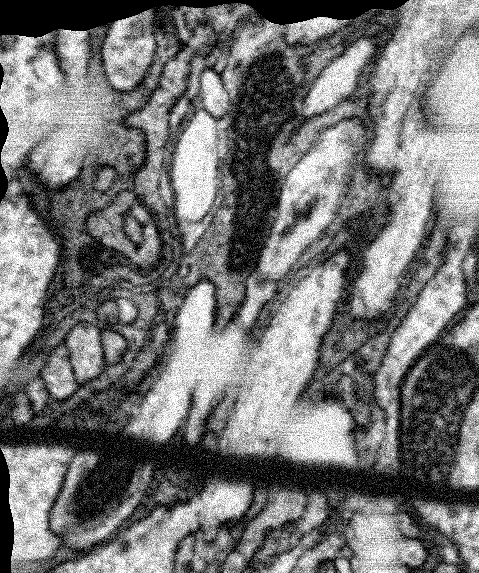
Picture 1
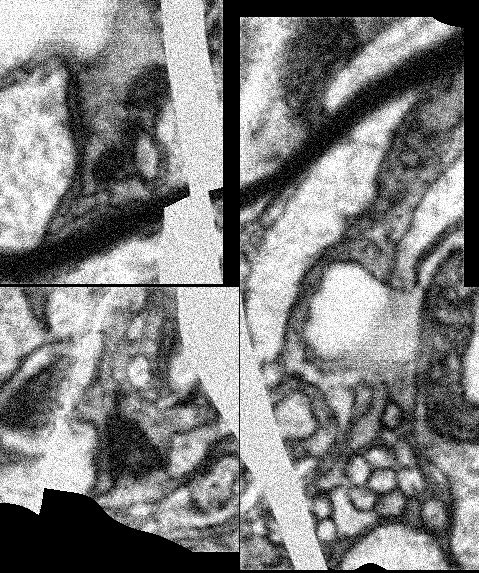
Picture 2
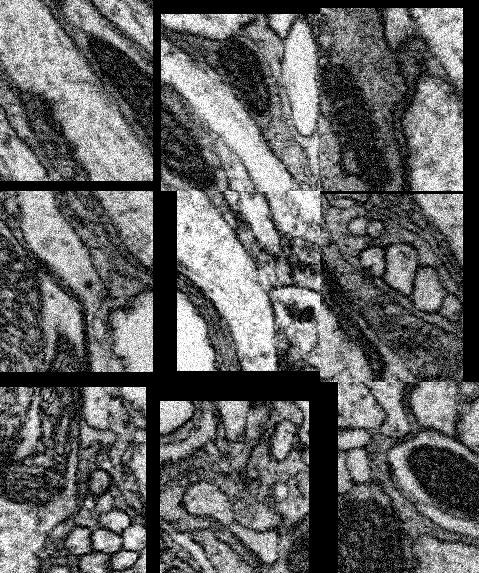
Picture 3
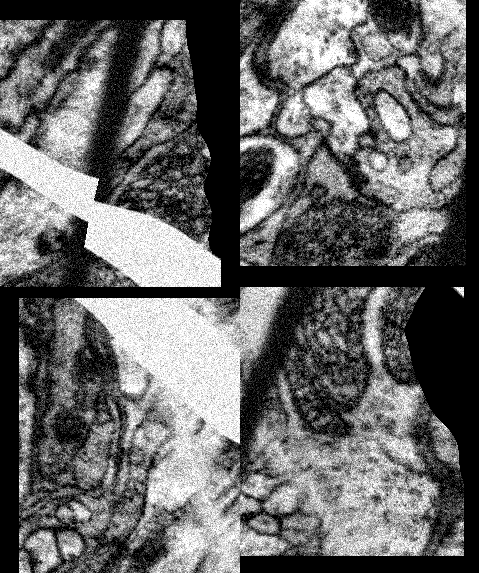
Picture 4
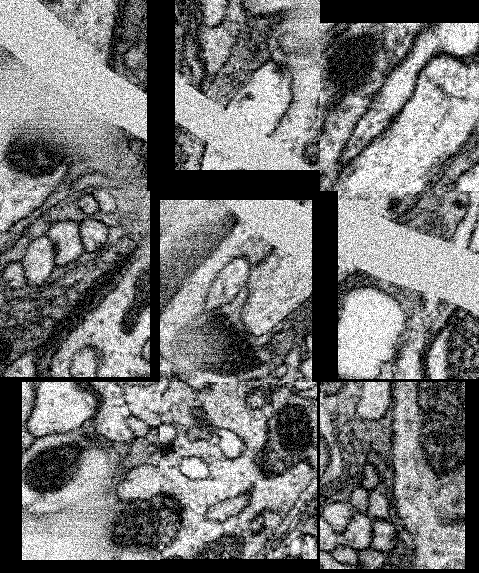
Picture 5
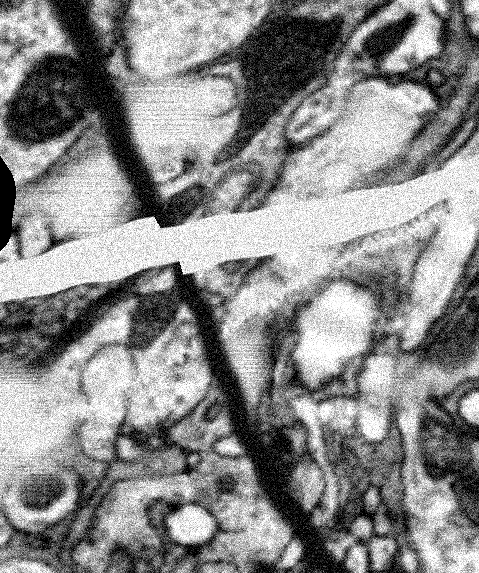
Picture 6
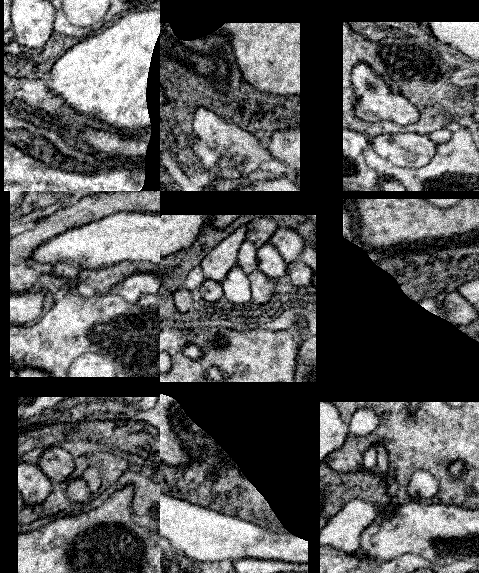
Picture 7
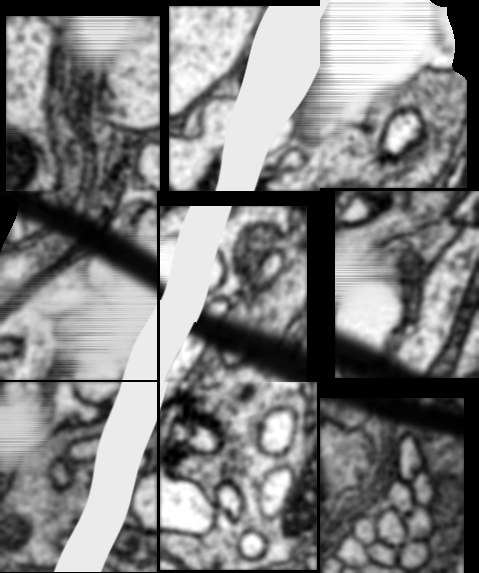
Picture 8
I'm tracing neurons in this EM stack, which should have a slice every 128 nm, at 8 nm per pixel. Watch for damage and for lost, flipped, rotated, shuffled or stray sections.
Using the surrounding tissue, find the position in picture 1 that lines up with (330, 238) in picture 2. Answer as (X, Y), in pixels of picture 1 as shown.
(313, 359)

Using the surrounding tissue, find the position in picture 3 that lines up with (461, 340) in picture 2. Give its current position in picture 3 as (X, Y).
(44, 404)

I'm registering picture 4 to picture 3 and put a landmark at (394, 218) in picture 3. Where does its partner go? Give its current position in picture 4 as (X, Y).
(48, 511)

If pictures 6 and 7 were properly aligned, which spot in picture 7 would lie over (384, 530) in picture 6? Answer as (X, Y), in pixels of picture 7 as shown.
(302, 255)

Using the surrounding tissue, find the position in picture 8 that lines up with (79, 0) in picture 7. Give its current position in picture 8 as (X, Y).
(217, 126)

